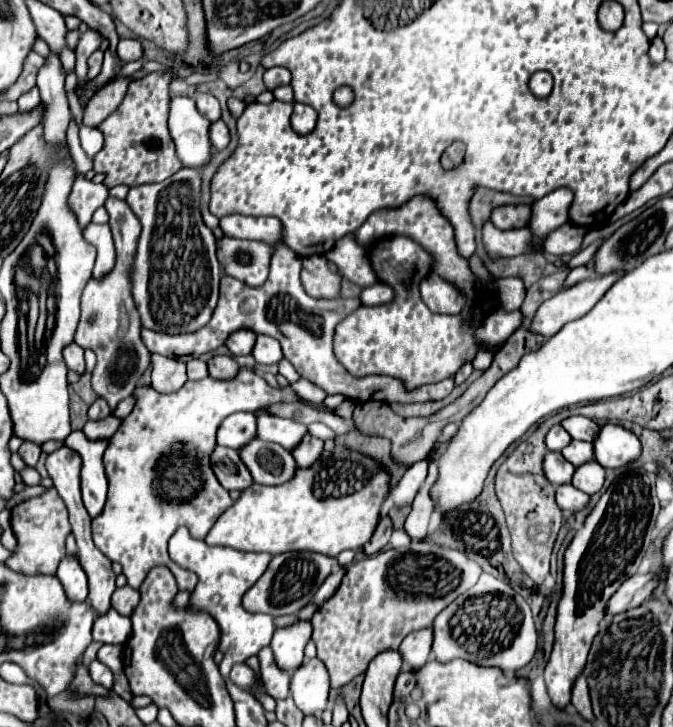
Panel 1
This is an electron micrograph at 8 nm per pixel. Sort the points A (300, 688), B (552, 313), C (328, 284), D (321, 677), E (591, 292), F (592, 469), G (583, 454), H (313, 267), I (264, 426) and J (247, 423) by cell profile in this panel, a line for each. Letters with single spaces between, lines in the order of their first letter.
A D
B E
C H
F
G
I
J

